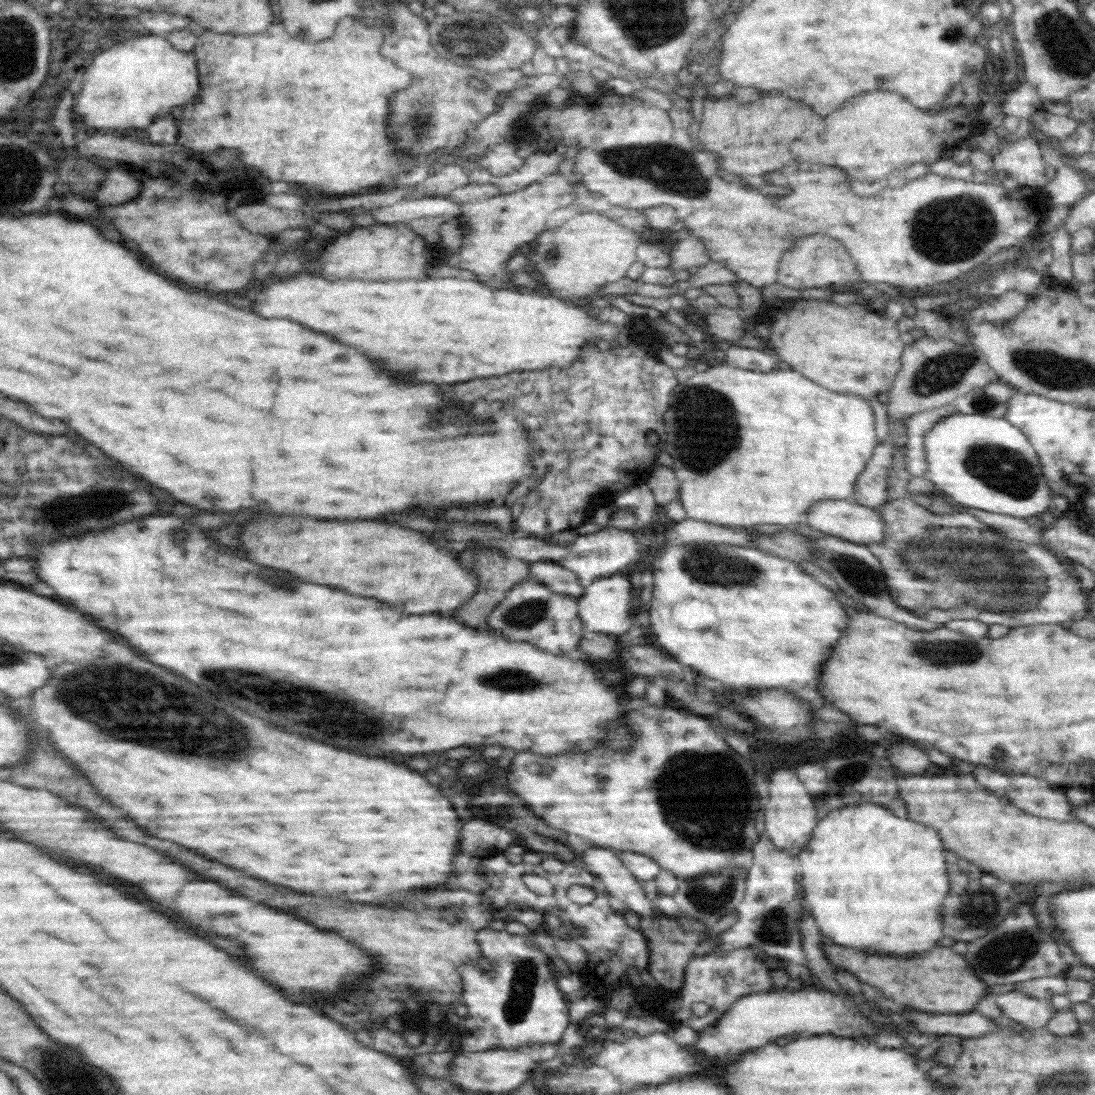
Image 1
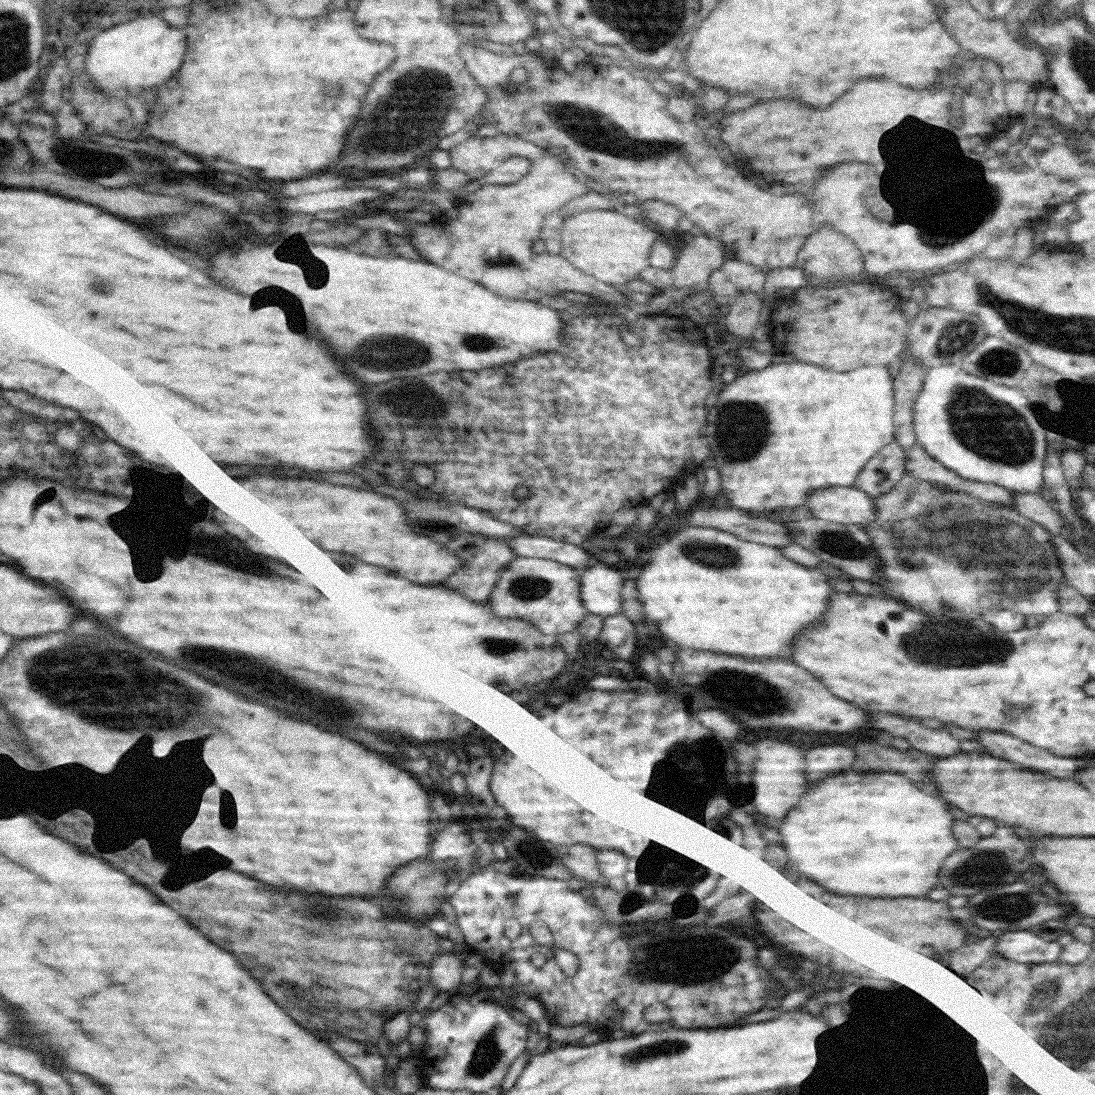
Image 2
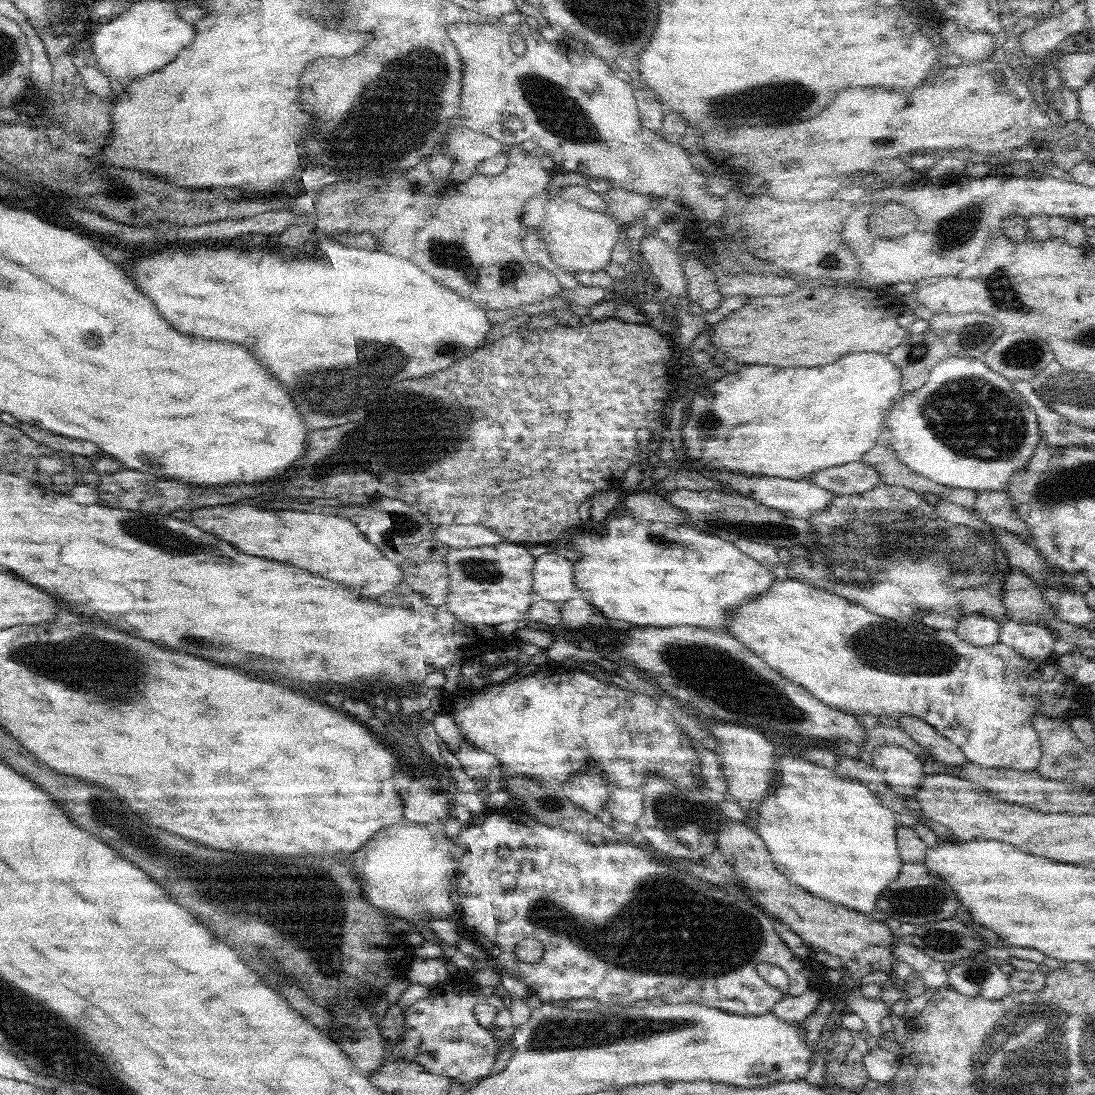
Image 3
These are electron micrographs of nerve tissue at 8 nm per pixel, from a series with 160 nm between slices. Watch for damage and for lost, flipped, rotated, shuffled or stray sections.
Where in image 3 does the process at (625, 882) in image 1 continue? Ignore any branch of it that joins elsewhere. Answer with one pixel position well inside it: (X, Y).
(591, 788)

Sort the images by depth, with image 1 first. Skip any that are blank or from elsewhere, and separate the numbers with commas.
1, 2, 3

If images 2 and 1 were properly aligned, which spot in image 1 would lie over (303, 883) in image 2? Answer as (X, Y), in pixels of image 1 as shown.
(296, 864)

